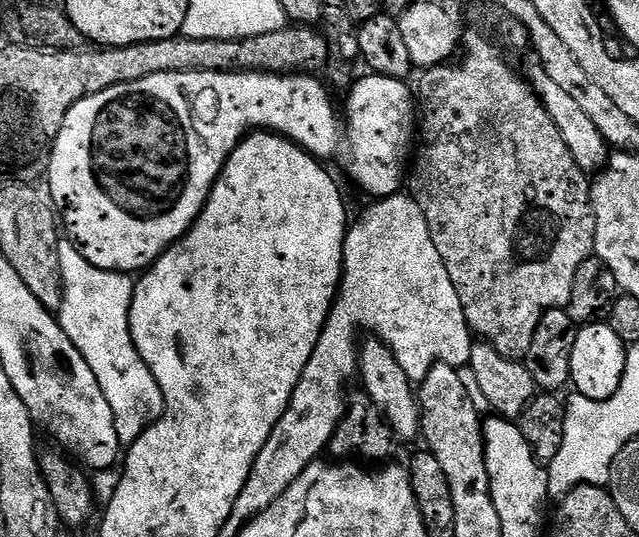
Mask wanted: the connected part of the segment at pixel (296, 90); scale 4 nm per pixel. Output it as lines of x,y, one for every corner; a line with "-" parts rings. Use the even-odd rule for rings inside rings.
228,71
227,73
155,73
155,77
143,77
143,81
131,81
127,85
115,85
111,89
103,89
99,93
89,95
83,101
79,101
67,113
67,117
63,121
63,129
59,129
59,137
53,146
51,153
51,161
49,162
49,170
47,172
47,184
49,183
49,191
47,190
48,198
51,200
52,206
59,212
60,222
69,230
68,238
80,247
83,257
87,261
91,261
91,265
95,265
104,271
120,271
122,273
136,273
144,272
146,269
153,266
153,262
158,259
164,251
168,251
174,243
177,243
188,231
193,228
197,218
201,216
201,211
205,208
205,203
209,199
209,194
213,192
213,186
217,183
218,177
221,176
221,170
225,168
225,162
229,160
229,154
238,147
241,140
250,133
272,133
275,135
283,135
286,139
296,143
302,151
308,151
310,155
316,157
318,160
326,161
337,150
340,149
341,143
337,140
337,111
333,108
333,99
329,96
329,91
323,84
309,73
278,73
275,71

